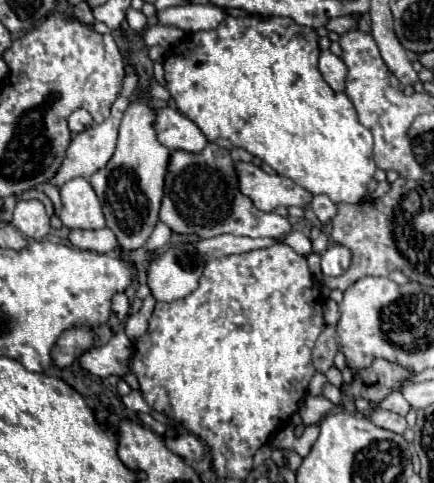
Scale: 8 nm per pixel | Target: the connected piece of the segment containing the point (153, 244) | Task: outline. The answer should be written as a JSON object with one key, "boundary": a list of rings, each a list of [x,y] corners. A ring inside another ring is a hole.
{"boundary":[[[158,222],[156,228],[154,228],[154,232],[152,232],[152,236],[150,236],[148,242],[146,242],[146,248],[152,250],[152,252],[154,252],[154,250],[162,250],[164,246],[168,246],[170,236],[172,236],[172,230],[170,230],[166,224]]]}

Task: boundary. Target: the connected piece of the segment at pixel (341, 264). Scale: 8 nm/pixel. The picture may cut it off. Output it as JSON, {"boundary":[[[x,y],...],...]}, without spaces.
{"boundary":[[[330,246],[324,254],[322,254],[322,272],[324,276],[340,276],[342,272],[346,272],[346,268],[350,266],[350,250],[346,246]]]}

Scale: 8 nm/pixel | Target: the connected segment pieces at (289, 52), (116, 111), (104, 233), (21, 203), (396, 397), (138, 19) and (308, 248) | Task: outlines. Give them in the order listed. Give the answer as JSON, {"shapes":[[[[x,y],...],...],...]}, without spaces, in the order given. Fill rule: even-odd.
{"shapes":[[[[226,16],[226,20],[222,20],[222,24],[218,24],[218,28],[214,30],[206,30],[206,32],[194,32],[188,34],[186,38],[182,38],[168,54],[164,60],[164,78],[168,82],[168,90],[172,92],[172,98],[178,106],[178,110],[188,116],[204,134],[212,144],[218,144],[220,148],[232,150],[232,148],[244,148],[248,150],[252,156],[258,156],[262,162],[266,162],[268,166],[272,166],[276,170],[276,174],[286,176],[290,180],[294,180],[298,186],[306,188],[312,194],[326,194],[332,202],[350,202],[356,204],[360,202],[366,192],[368,192],[368,182],[374,176],[376,164],[372,158],[372,132],[368,128],[364,128],[358,122],[358,114],[350,102],[350,98],[346,94],[338,94],[334,92],[322,78],[320,70],[318,70],[318,56],[320,56],[320,46],[318,46],[318,34],[314,28],[306,28],[296,24],[290,18],[278,18],[278,16],[244,16],[244,18],[234,18],[234,16]]],[[[126,66],[124,86],[122,86],[122,92],[120,92],[118,100],[112,104],[112,112],[110,112],[110,116],[108,116],[102,124],[92,124],[90,128],[86,128],[84,132],[76,134],[76,136],[72,138],[70,148],[68,148],[68,152],[66,152],[66,158],[64,158],[64,162],[62,162],[60,170],[58,170],[58,174],[52,178],[52,184],[62,186],[64,182],[68,182],[68,180],[72,180],[72,178],[76,178],[76,176],[88,178],[88,176],[92,176],[96,170],[100,170],[100,168],[104,168],[104,166],[108,164],[108,160],[112,158],[114,148],[116,148],[118,126],[120,126],[122,114],[124,114],[124,110],[128,108],[128,104],[130,104],[130,96],[134,94],[136,86],[138,86],[138,76],[136,76],[136,74],[132,74],[132,68],[130,68],[130,66]]],[[[100,228],[100,230],[72,230],[68,240],[78,246],[80,250],[92,250],[98,254],[108,254],[118,248],[114,232],[110,228]]],[[[18,200],[12,224],[26,236],[42,240],[50,232],[50,218],[40,200]]],[[[392,392],[388,398],[384,398],[384,400],[380,402],[380,406],[386,408],[386,410],[396,412],[396,414],[400,414],[400,416],[406,416],[408,410],[410,410],[410,404],[404,400],[404,396],[402,396],[400,392]]],[[[134,8],[126,10],[126,20],[128,20],[128,26],[132,30],[142,30],[146,26],[146,16],[140,10],[134,10]]],[[[290,232],[290,234],[286,234],[286,236],[282,238],[282,242],[288,244],[288,246],[292,246],[292,248],[294,248],[298,254],[302,254],[302,256],[306,256],[306,254],[312,252],[312,242],[310,242],[302,232]]]]}

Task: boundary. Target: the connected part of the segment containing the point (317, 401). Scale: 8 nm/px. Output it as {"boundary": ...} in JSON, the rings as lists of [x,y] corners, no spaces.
{"boundary":[[[306,394],[300,404],[298,404],[298,414],[300,414],[304,425],[316,424],[328,410],[332,410],[334,404],[322,396],[310,396]]]}

